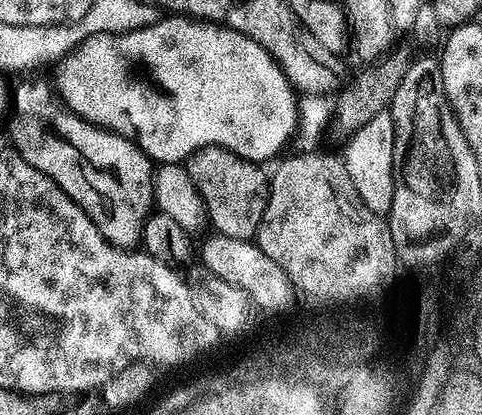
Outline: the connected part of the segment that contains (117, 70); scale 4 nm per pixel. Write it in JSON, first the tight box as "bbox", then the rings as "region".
{"bbox":[53,17,296,165],"region":[[[162,17],[158,22],[150,23],[147,27],[125,31],[119,35],[85,36],[77,47],[57,61],[53,70],[55,70],[53,86],[56,88],[57,98],[64,104],[66,110],[86,119],[89,123],[95,123],[105,131],[112,131],[116,135],[131,139],[158,165],[182,163],[201,147],[227,147],[232,153],[262,165],[265,164],[265,159],[273,157],[286,135],[288,134],[288,137],[296,125],[296,92],[286,80],[286,75],[279,69],[277,61],[255,39],[249,39],[248,36],[234,31],[231,27],[209,21],[199,21],[193,17]]]}

